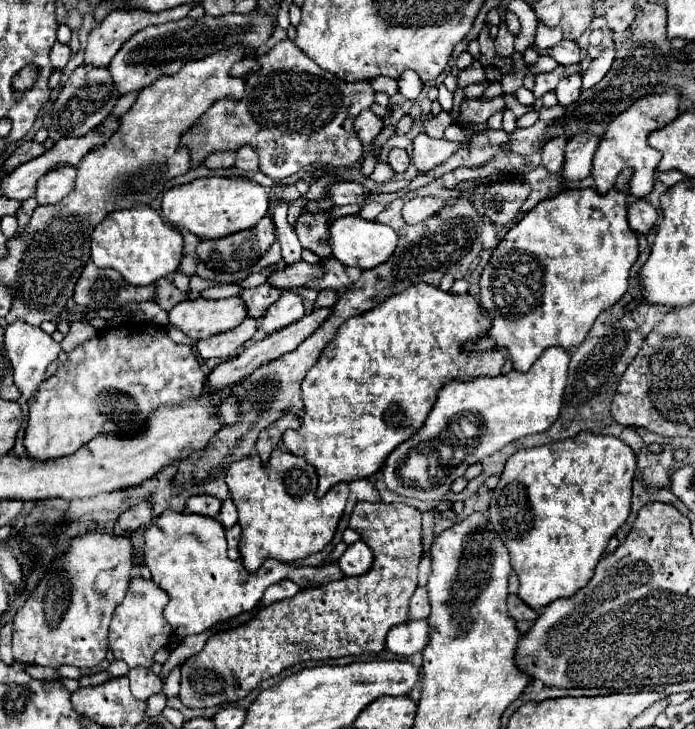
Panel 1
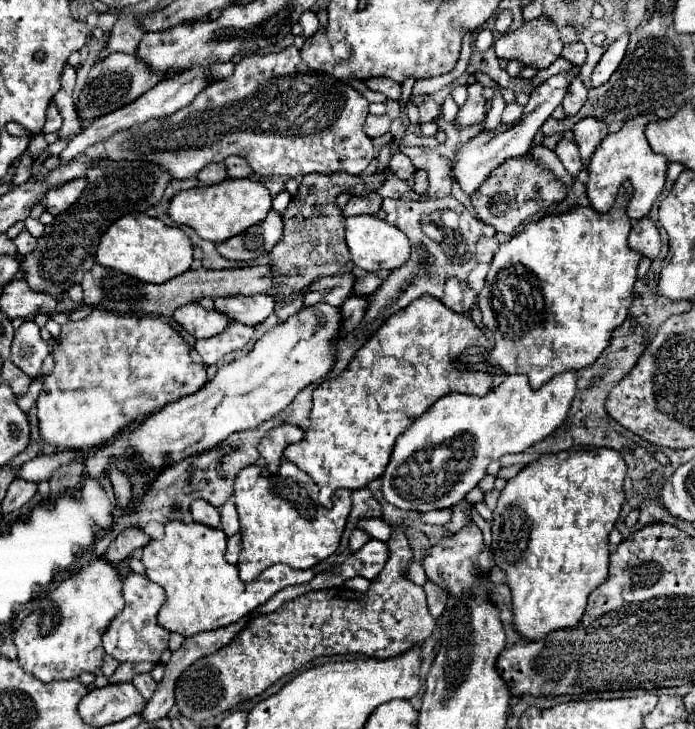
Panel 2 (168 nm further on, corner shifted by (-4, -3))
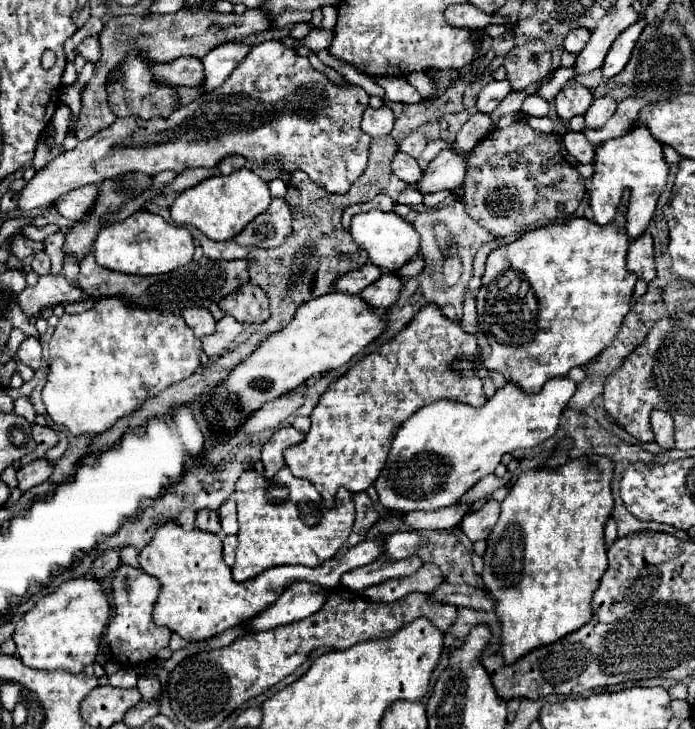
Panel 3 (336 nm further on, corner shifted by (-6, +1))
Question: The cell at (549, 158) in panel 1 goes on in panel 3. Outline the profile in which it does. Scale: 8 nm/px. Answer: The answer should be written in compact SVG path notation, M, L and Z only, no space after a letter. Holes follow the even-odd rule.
M572 130L566 132L564 134L564 146L566 146L568 154L574 156L578 162L582 162L582 164L594 162L596 148L588 142L588 138L582 132L572 132Z

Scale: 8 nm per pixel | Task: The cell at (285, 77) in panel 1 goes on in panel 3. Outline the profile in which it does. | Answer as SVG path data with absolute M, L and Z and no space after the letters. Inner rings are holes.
M266 40L252 48L252 52L238 64L228 80L220 88L216 88L216 92L208 92L190 104L180 106L176 112L172 112L170 118L152 118L146 122L132 116L118 118L112 126L100 130L84 142L78 142L74 150L56 156L20 190L18 208L30 212L48 206L70 190L86 184L100 184L106 178L114 178L122 172L136 170L154 176L164 170L174 170L176 174L180 174L188 168L214 168L224 156L232 154L240 154L248 162L260 166L280 164L280 170L286 172L300 168L320 188L326 188L334 194L344 194L364 172L368 162L368 148L372 138L360 128L360 120L366 108L368 94L360 86L336 84L322 72L316 72L310 66L308 58L298 56L292 48L286 48L282 40Z

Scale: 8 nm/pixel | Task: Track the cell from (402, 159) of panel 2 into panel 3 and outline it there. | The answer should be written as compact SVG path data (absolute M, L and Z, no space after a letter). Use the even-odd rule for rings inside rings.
M396 152L394 160L392 160L392 174L396 174L400 180L404 180L408 184L416 184L420 180L422 170L412 156L408 156L404 152Z

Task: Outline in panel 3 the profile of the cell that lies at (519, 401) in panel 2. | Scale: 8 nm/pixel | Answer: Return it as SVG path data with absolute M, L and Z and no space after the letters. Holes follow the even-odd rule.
M564 376L548 380L538 394L524 394L508 382L480 408L452 400L420 408L400 426L386 466L374 482L380 504L400 514L456 504L480 478L494 472L506 452L532 448L550 438L574 392L576 382Z

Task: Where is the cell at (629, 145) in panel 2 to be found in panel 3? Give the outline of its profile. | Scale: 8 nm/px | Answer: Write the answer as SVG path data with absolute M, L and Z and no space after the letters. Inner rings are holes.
M638 126L622 138L606 140L604 144L600 144L596 148L594 176L590 178L590 184L588 184L590 208L594 212L594 222L600 226L610 224L614 220L622 190L630 188L626 232L632 240L640 238L646 232L646 226L654 216L656 200L666 186L666 178L668 178L668 164L662 154L662 144L648 132L646 126Z

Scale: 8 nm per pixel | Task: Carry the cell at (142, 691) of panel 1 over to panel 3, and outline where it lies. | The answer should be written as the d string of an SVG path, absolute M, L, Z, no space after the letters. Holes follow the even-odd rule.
M140 676L138 678L138 690L142 694L142 700L156 700L162 692L162 686L156 676Z

